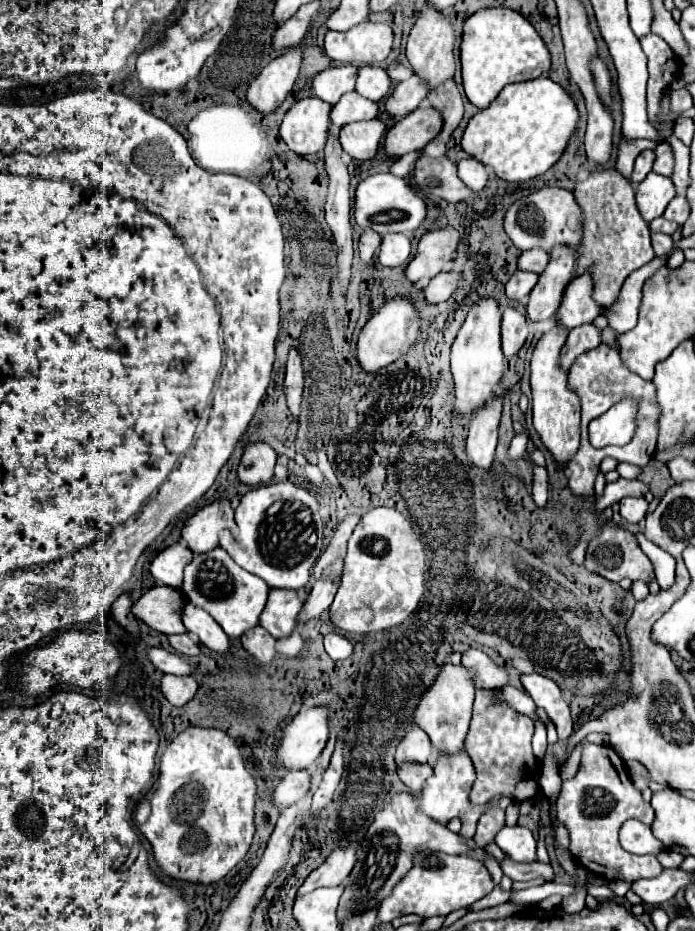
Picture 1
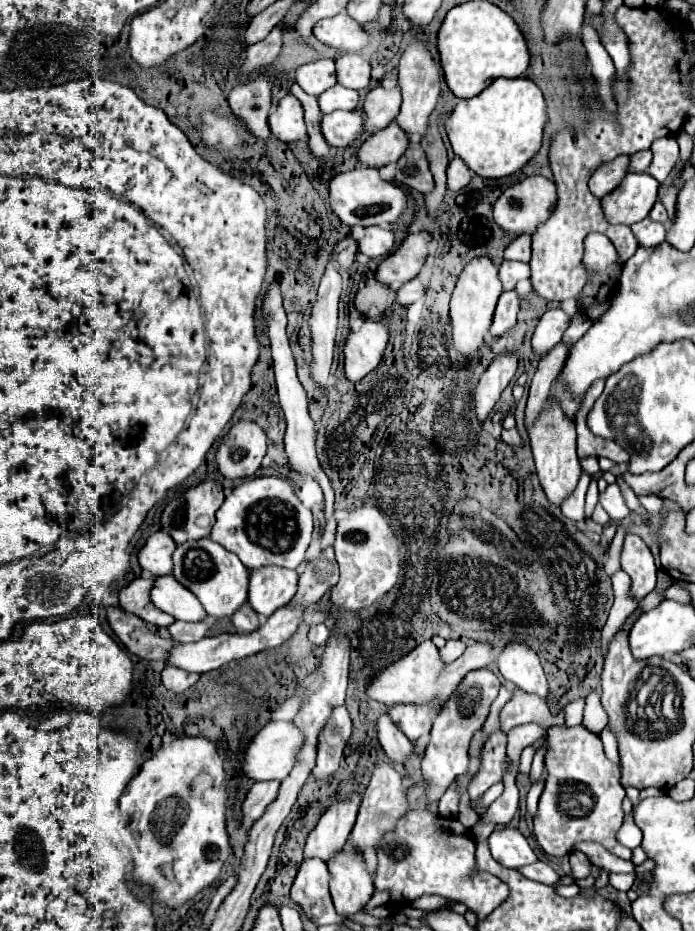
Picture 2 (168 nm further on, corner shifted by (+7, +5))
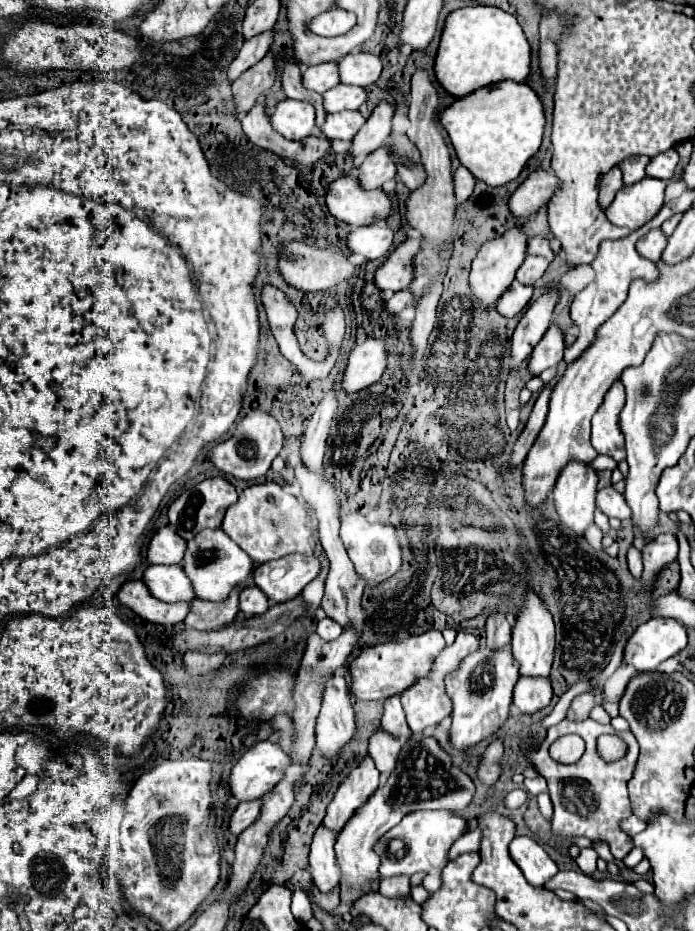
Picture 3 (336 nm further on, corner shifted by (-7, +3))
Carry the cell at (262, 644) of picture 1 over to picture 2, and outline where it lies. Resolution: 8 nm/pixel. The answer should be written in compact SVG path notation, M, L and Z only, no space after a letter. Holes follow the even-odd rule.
M248 602L232 614L232 624L238 628L238 632L252 632L256 626L260 626L258 614L252 610L252 606L248 606Z

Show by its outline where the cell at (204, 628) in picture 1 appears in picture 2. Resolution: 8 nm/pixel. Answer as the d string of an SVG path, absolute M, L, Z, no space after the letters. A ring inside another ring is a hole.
M172 574L158 576L154 580L150 590L150 600L156 608L172 614L176 620L198 622L200 618L206 618L198 598L190 594Z

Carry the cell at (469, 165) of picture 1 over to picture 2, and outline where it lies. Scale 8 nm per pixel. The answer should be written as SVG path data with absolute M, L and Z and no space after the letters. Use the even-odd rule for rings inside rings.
M454 158L450 164L448 164L448 190L460 190L464 188L470 178L472 178L472 172L468 170L468 166L464 166L464 162L460 158Z

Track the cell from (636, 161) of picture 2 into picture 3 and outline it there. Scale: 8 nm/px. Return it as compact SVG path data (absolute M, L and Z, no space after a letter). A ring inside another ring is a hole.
M632 156L620 164L624 172L624 184L634 184L646 176L646 164L650 164L650 156Z

